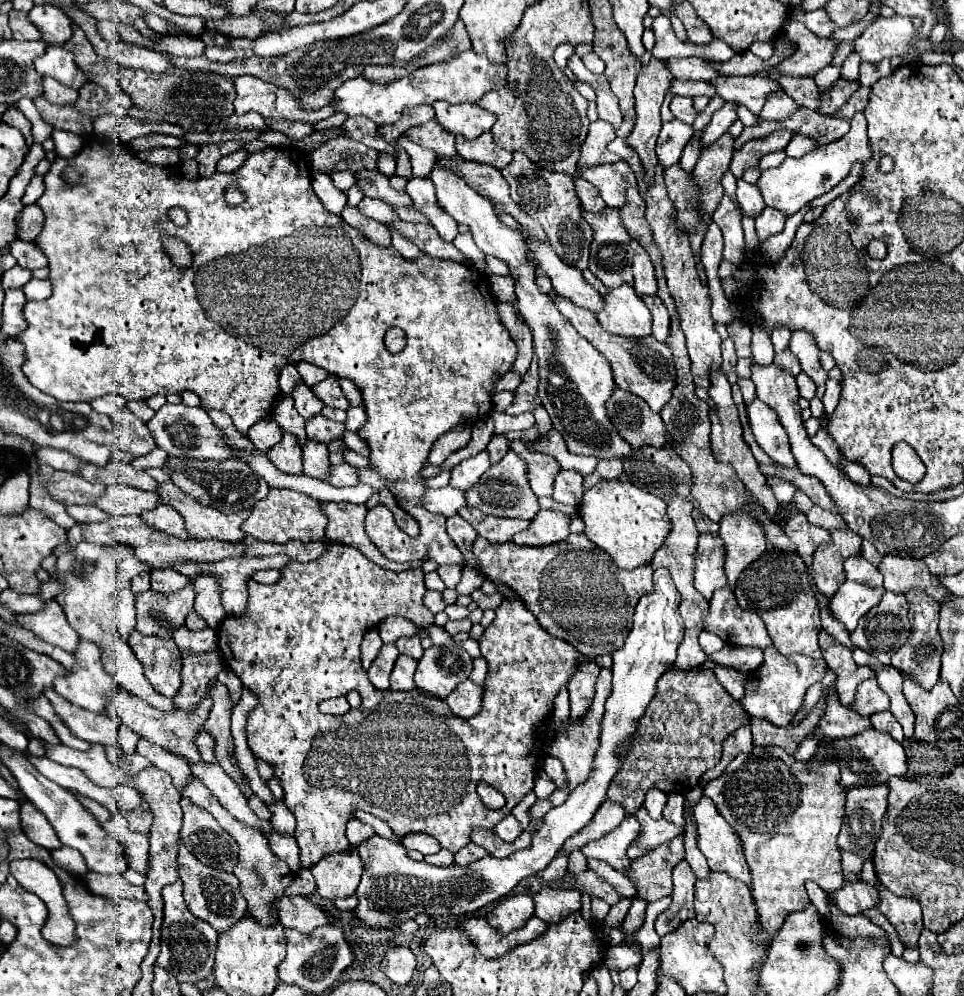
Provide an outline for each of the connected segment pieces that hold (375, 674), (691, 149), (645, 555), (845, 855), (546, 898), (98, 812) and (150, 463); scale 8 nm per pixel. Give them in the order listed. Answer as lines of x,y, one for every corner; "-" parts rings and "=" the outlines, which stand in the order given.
383,644
377,658
373,660
371,668
367,670
369,682
377,688
377,690
389,690
389,674
393,670
393,664
399,656
399,650
395,644
=
693,138
687,146
685,146
685,150
683,150
683,156
681,156
681,160
679,160
679,164
681,166
685,166
687,170
693,170
693,166
695,166
695,162
699,160
699,154
701,154
701,144
=
605,480
587,490
579,506
579,516
585,522
585,536
605,550
619,568
625,570
649,564
655,550
671,532
667,504
661,498
621,480
=
841,851
841,867
845,881
858,881
861,879
861,871
864,859
856,854
=
541,888
535,894
535,914
549,922
559,924
571,912
581,910
581,894
577,890
555,890
555,888
=
77,796
77,800
101,822
101,824
105,824
107,820
109,820
109,812
101,806
101,804
97,804
97,802
93,802
93,800
89,800
89,798
85,798
85,796
=
157,446
155,450
153,450
153,454
145,454
145,456
141,456
141,458
137,458
135,462
133,462
133,468
135,470
145,470
145,468
155,468
155,466
161,466
163,462
165,462
165,458
167,458
167,454

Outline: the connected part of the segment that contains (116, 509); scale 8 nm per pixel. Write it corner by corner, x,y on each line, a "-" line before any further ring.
123,484
105,486
105,492
95,500
97,508
105,510
109,516
127,516
153,510
157,506
157,494
137,490

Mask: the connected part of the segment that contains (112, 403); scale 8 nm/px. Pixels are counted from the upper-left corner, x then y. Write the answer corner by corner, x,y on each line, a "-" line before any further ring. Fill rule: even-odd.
109,394
109,396
101,396
101,398
95,398
91,400
91,408
95,412
101,412
101,414
107,414
107,416
113,416
117,410
125,408
125,398
121,398
121,394

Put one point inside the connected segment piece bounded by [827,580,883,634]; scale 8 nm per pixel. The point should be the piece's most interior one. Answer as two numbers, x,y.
851,601

